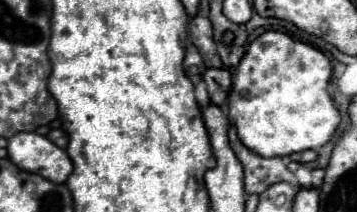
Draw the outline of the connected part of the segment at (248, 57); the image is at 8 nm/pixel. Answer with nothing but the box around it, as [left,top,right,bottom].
[229,31,341,157]

